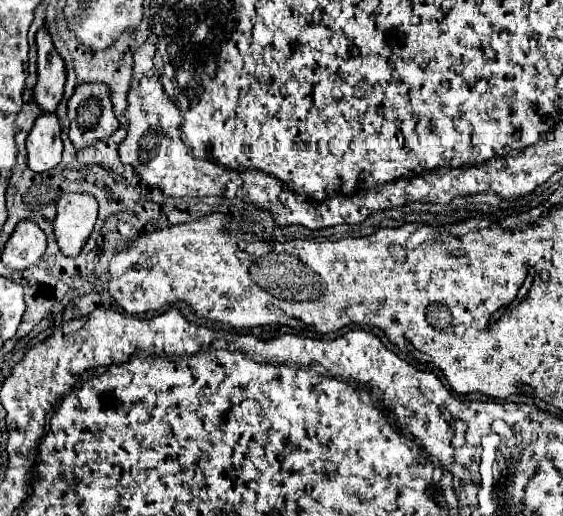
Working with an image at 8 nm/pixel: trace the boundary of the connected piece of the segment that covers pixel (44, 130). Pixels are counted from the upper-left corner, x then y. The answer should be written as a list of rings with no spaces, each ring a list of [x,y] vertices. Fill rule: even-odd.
[[[41,114],[27,136],[29,168],[35,172],[55,168],[61,162],[61,152],[63,152],[61,122],[57,114]]]

